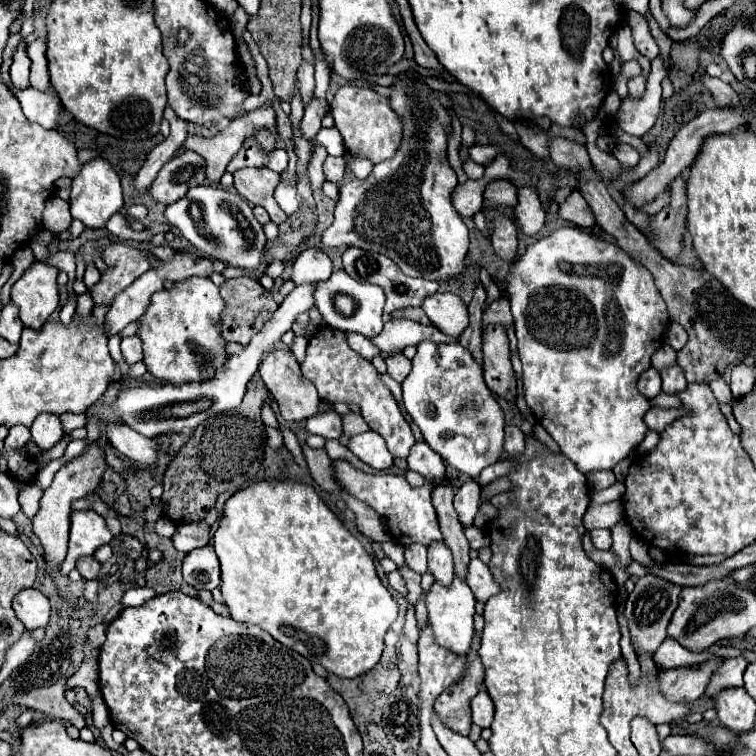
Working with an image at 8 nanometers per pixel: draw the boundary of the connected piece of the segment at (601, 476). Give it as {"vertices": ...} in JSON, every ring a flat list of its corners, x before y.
{"vertices":[[598,471,596,475,588,475,588,485,590,485,594,491,602,491,602,489,614,485,614,483,616,483,616,477,614,477,612,471,602,471,602,473]]}

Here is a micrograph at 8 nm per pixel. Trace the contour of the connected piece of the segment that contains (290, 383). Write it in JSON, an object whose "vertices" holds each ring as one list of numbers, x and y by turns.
{"vertices":[[284,349,270,351,264,357,264,361,260,363,258,373,264,379,268,391,272,393,272,397,276,399,276,403,280,407,280,415,286,421,306,421,308,417,316,415,318,405,320,405,320,397,316,393,316,387,310,381,304,379,304,375,300,371,300,365,298,365,298,361,296,361,292,351,284,351]]}

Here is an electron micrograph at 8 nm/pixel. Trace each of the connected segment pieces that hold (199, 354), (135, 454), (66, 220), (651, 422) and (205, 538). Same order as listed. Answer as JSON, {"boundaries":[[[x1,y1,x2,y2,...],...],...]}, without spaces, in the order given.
{"boundaries":[[[188,277,184,281,176,281,170,289,156,291,152,295,152,301,146,309,146,313,138,319,138,331,136,337,142,339,144,345,144,365,148,373,152,373,156,379,172,383,172,385,186,385,186,383,202,383,214,379,218,371,224,371,228,353,226,353,226,341,222,339,222,311,226,307,226,301,220,297,218,287,208,277]],[[106,423,106,435,114,449,118,449,124,457,152,465,158,455,158,441,156,439,144,439,140,433,132,431,124,423]],[[52,195,48,201,46,201,46,207,44,207,44,213,42,213,42,223,48,231,52,231,54,235,66,231,72,223,72,215,70,215,70,205]],[[652,407,646,415,644,415,644,423,648,425,648,429,654,429,658,433,662,433,676,417,682,415,682,409,664,409,664,407]],[[186,523,178,525,172,543,178,551,190,553,196,547,204,547,210,543,210,525,208,523]]]}

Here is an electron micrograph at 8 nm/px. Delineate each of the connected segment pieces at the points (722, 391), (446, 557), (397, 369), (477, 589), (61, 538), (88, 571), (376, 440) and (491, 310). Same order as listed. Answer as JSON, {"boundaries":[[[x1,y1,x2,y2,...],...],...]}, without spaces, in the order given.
{"boundaries":[[[722,377,716,379,716,381,712,381,712,383,710,383,710,389,712,389,714,397,716,397,720,403,730,403,732,393,730,393,730,387,724,383]],[[432,541,428,545,428,571,434,575,434,579,442,585,452,583,454,577,454,561,452,551,446,547,444,541]],[[402,353,386,357,386,365,388,365,388,375,398,383,402,383,410,373,410,361]],[[472,559,468,565,468,573,466,573,466,583,470,585,474,597,478,601,488,601,492,595,500,593,500,587,494,583,492,573,488,569,486,563,482,563,480,559]],[[92,443,80,457,68,461,56,475,52,485,44,491,42,501,40,501,40,509,36,513,36,517,32,519,32,531,34,535,40,539,42,547,44,547,44,559,46,559,46,571,52,579,56,579,60,565,66,559,66,547,68,547,68,529,70,529,70,513,72,513,72,501,82,499,88,491,96,489,100,483,100,477,104,473,106,461,104,461,104,451]],[[80,557,76,561,76,569,80,571,80,575,84,579,96,579,96,575,100,571,100,563,94,557]],[[366,431,366,433,358,433,354,437,350,437,348,441,348,449,366,465,370,465,376,471,382,469,390,469,392,463,392,455,384,443,384,437,376,431]],[[496,299,492,301,492,305,484,311,484,317,482,317,482,325,494,325,494,323,500,323,504,327,508,327,512,323,512,315,510,315,510,305,508,305,508,299]]]}

